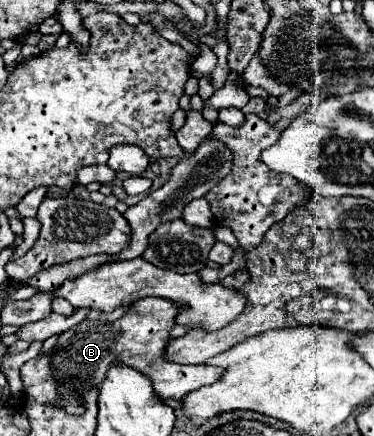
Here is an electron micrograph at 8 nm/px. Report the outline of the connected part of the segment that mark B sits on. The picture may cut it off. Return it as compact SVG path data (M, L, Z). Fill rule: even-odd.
M146 297L146 299L136 301L134 305L128 305L126 313L114 323L84 319L80 325L60 333L58 343L52 347L52 353L50 353L52 375L54 375L56 383L58 383L58 397L56 397L56 401L52 405L64 407L72 415L84 413L84 407L80 405L80 401L82 401L80 397L86 393L86 389L100 387L102 381L106 379L108 369L114 363L128 365L128 367L144 373L152 381L152 389L154 389L154 393L156 393L156 397L160 401L182 399L186 393L190 393L194 389L200 389L204 385L212 385L212 381L216 381L216 377L220 377L224 373L224 369L208 367L208 365L176 365L176 363L168 363L164 359L164 349L166 349L166 343L168 343L168 331L176 325L176 315L178 315L178 307L172 301L166 301L166 299L160 299L160 297Z

